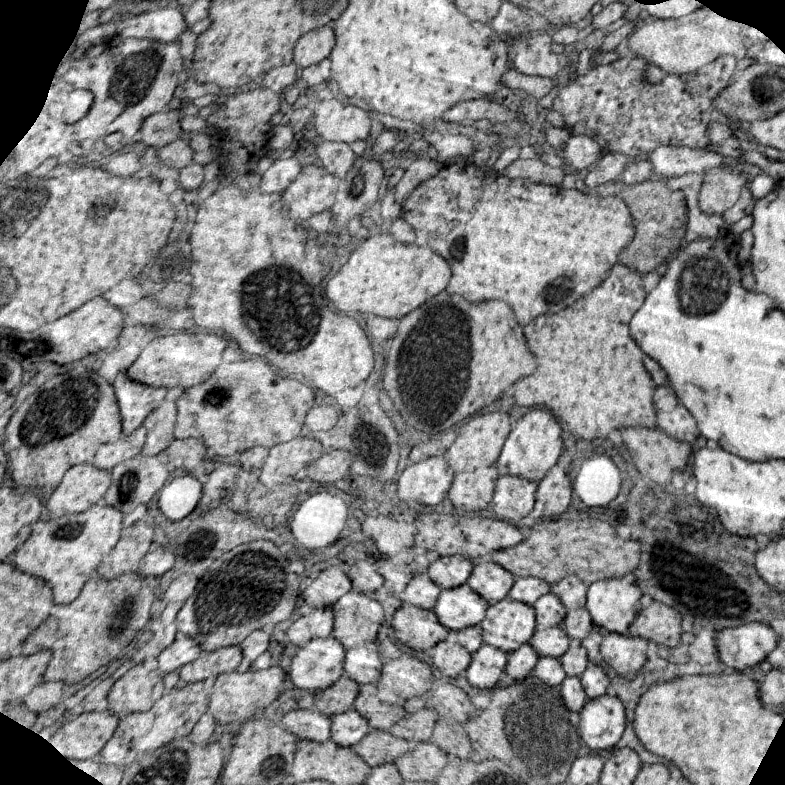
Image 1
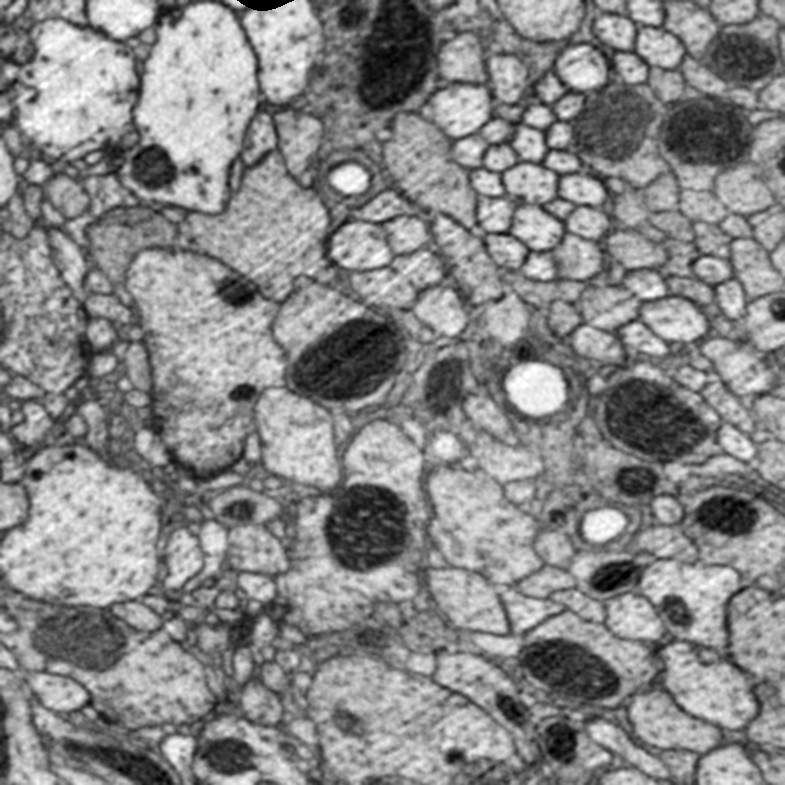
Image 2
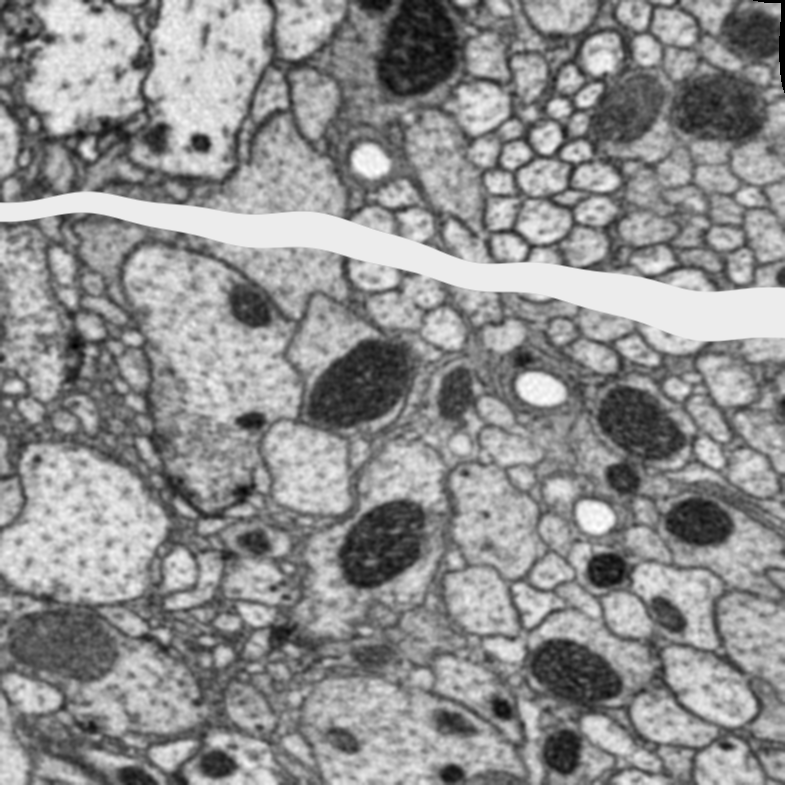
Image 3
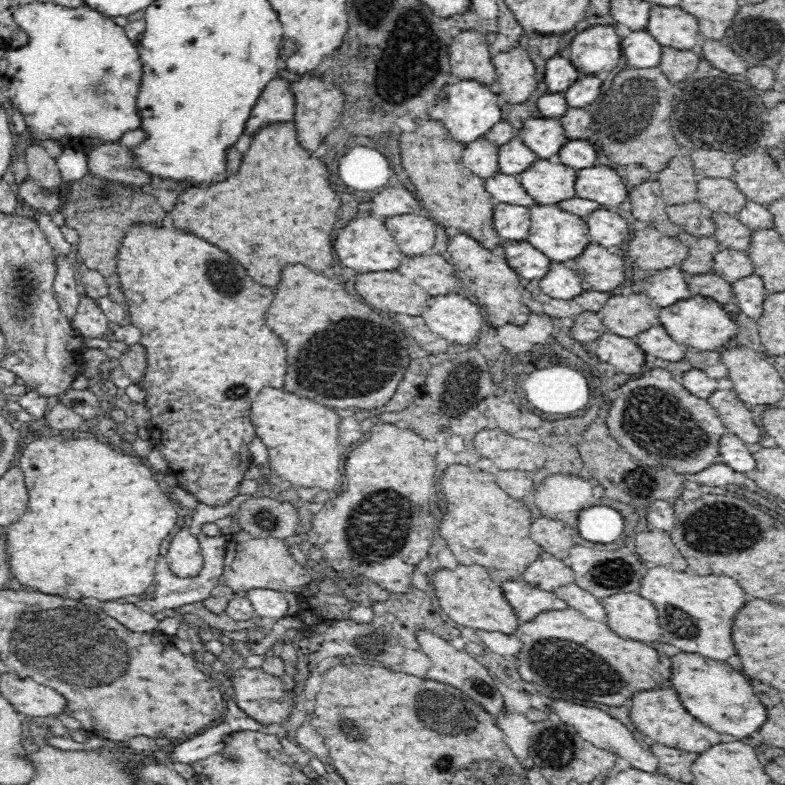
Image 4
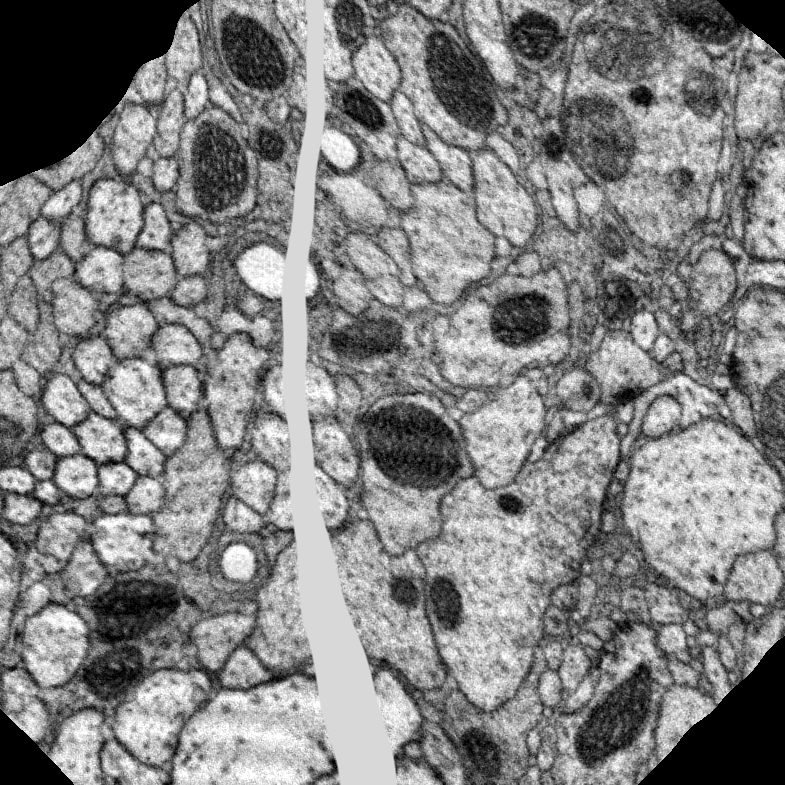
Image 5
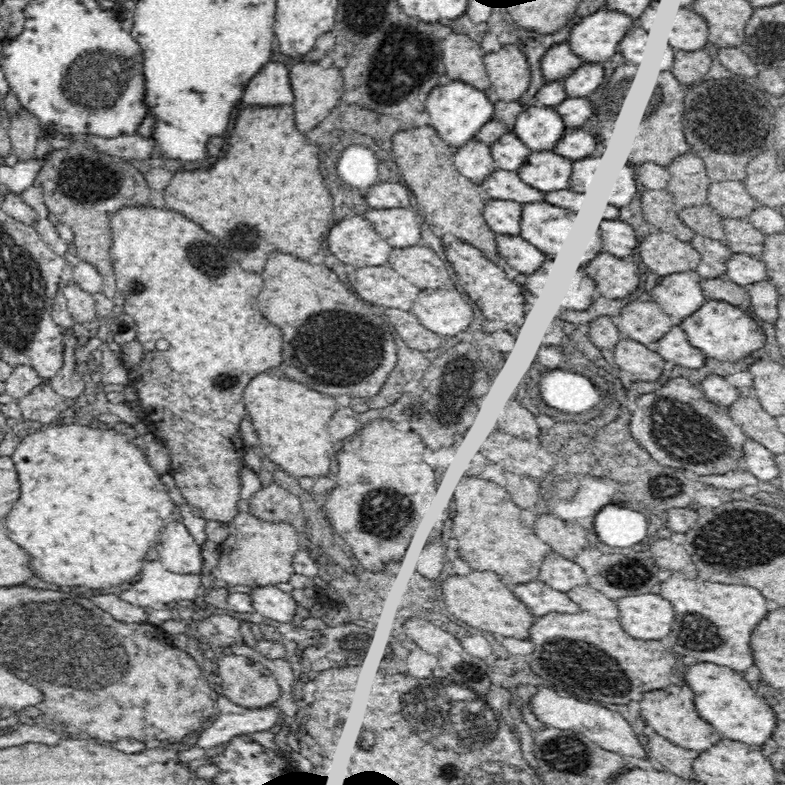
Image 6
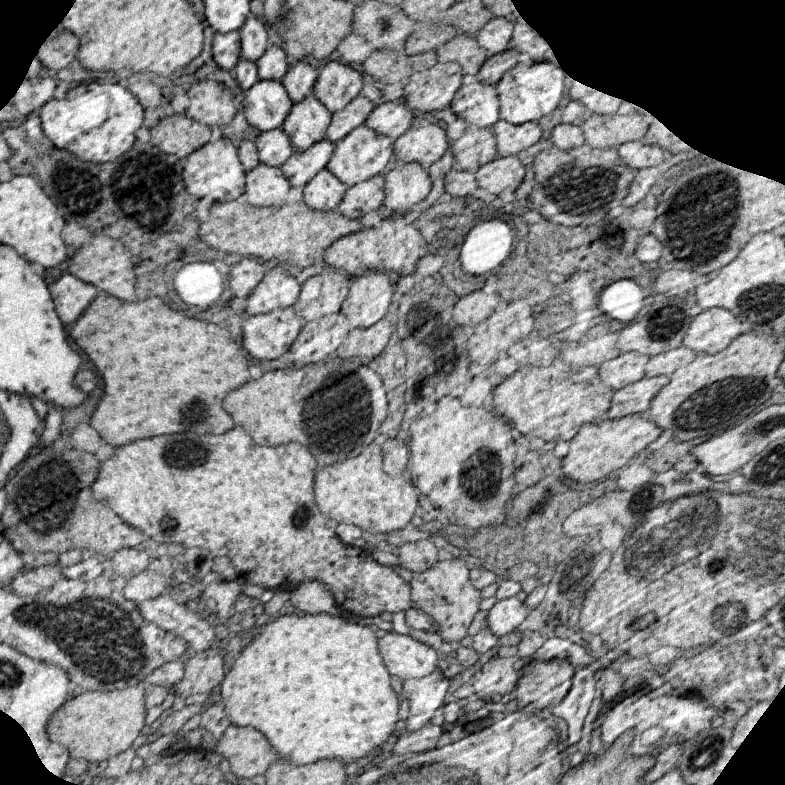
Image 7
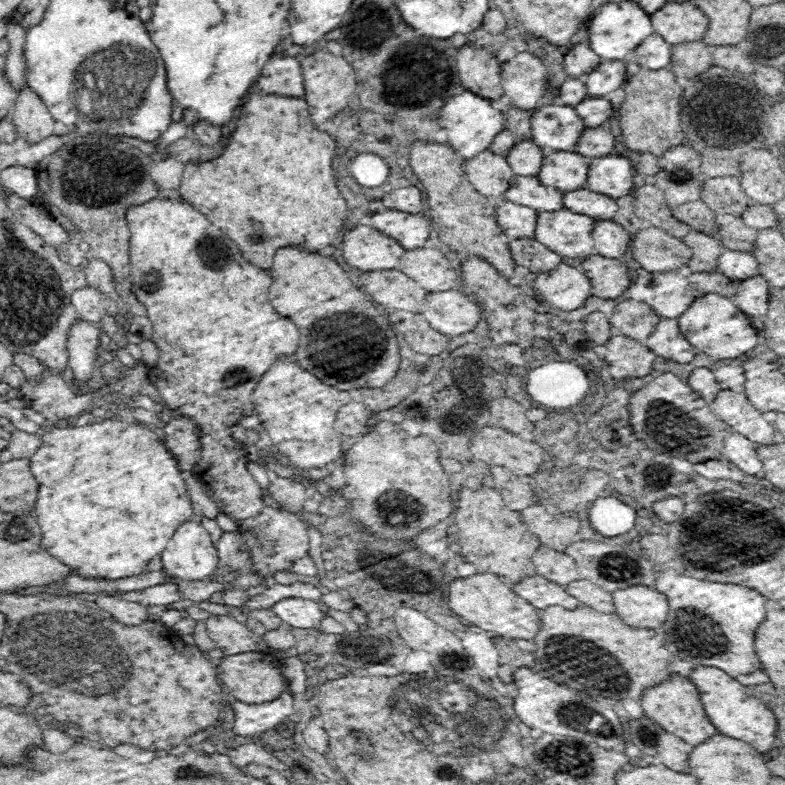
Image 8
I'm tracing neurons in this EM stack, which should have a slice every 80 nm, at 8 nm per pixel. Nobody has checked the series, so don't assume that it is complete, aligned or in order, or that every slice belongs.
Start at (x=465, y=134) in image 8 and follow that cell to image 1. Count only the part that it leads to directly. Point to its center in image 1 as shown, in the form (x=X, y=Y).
(x=613, y=605)

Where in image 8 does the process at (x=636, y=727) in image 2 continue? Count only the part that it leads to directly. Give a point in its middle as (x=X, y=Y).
(x=677, y=705)

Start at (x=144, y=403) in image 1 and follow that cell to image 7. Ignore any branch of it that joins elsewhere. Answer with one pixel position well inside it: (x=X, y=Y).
(x=633, y=399)

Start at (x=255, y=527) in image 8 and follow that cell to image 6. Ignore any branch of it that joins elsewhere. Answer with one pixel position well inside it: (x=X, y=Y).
(x=259, y=553)

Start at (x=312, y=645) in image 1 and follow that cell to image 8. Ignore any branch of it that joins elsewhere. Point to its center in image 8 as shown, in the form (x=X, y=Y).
(x=715, y=325)

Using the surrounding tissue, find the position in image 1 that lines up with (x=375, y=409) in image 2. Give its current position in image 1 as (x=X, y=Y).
(x=382, y=370)

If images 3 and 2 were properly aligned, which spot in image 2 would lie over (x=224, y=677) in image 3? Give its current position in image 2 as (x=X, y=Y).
(x=235, y=663)

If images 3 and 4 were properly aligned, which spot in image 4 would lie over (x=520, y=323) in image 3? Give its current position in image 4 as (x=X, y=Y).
(x=543, y=319)

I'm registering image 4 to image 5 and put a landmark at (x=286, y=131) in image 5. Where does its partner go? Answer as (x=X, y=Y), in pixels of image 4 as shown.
(x=641, y=504)

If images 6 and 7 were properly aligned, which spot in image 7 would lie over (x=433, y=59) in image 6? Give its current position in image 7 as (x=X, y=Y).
(x=157, y=160)

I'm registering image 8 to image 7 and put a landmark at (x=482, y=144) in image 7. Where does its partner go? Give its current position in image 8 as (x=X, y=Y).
(x=640, y=321)

